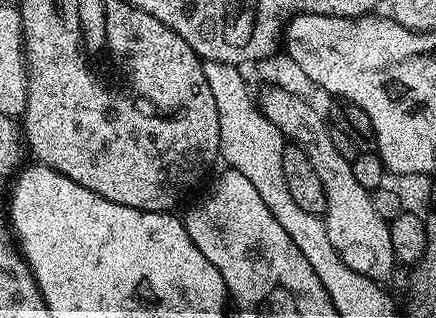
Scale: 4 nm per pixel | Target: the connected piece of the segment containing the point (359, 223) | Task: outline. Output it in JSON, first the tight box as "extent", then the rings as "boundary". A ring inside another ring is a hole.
{"extent":[257,88,397,282],"boundary":[[[260,88],[257,101],[265,119],[269,119],[273,127],[280,129],[290,144],[298,145],[301,151],[305,151],[305,155],[313,163],[313,171],[317,171],[321,178],[321,187],[325,187],[327,200],[325,224],[329,243],[333,243],[345,267],[374,281],[386,282],[386,277],[397,269],[391,226],[388,221],[377,215],[372,192],[357,183],[351,162],[338,153],[337,146],[333,144],[332,126],[322,117],[316,116],[305,99],[287,94],[284,90]]]}

